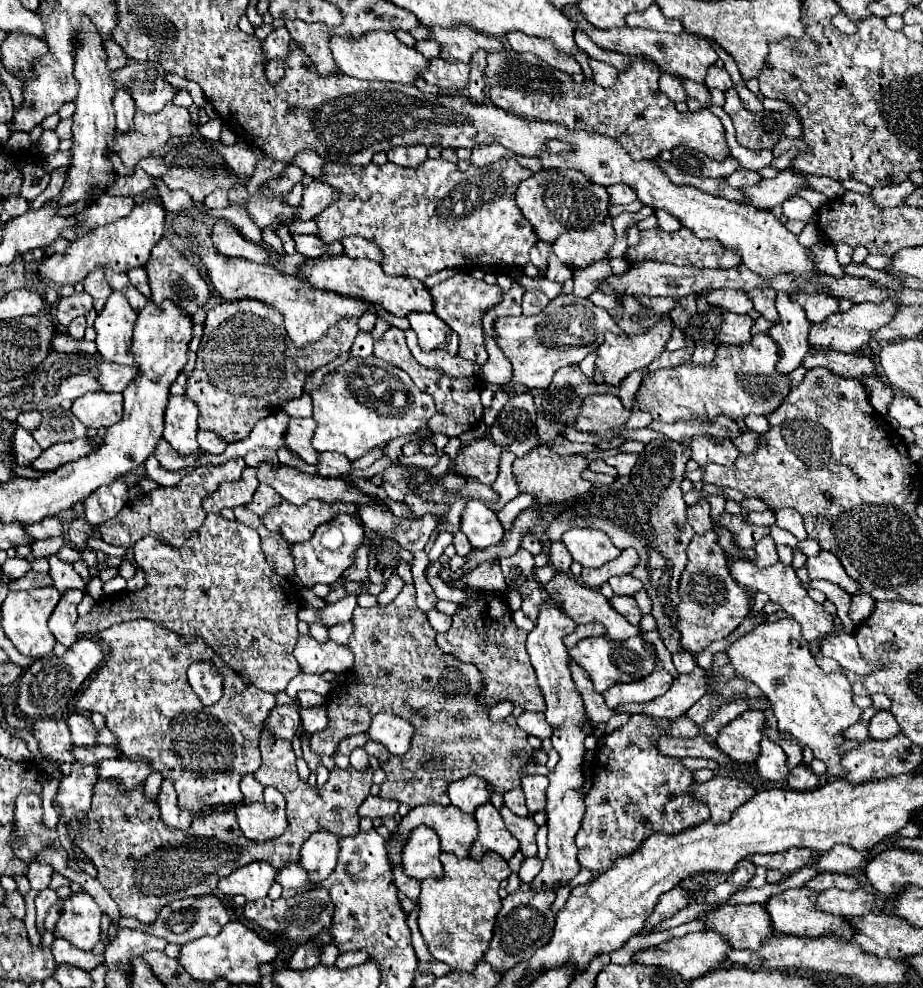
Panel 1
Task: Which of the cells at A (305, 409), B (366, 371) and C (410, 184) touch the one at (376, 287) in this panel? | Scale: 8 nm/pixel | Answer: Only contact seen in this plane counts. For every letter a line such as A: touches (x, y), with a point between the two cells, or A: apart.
A: apart
B: apart
C: touches (398, 274)

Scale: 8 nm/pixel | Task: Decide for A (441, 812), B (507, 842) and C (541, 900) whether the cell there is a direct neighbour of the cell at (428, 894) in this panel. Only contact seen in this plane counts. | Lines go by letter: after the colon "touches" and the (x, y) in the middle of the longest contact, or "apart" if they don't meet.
A: touches (454, 855)
B: touches (486, 853)
C: touches (493, 928)

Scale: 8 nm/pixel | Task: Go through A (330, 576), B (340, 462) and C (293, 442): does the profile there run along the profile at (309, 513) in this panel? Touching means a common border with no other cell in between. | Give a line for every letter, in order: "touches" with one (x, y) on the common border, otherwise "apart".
A: touches (323, 523)
B: apart
C: apart

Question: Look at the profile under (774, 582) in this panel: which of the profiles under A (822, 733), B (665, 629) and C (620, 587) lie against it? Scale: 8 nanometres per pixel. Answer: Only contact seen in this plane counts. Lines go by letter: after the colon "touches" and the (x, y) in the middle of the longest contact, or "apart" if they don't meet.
A: touches (800, 629)
B: apart
C: apart

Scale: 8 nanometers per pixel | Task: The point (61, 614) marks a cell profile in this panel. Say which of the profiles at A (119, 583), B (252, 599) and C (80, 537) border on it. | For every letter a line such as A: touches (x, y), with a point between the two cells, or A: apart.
A: apart
B: touches (76, 627)
C: apart

